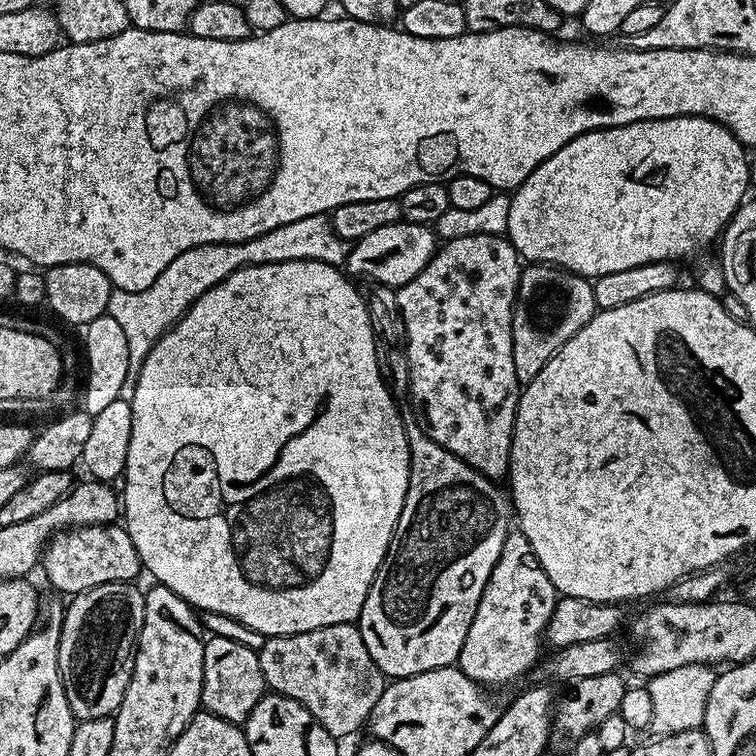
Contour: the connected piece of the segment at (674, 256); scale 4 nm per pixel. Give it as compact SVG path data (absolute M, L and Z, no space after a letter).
M675 116L661 120L643 120L617 128L599 128L593 132L584 132L578 138L566 142L546 162L542 162L511 193L509 202L509 224L506 238L516 248L525 261L537 264L555 264L567 272L576 272L580 276L595 278L602 274L614 274L617 270L634 270L634 266L646 266L654 262L681 262L687 256L696 256L703 248L708 248L719 241L723 230L732 215L744 203L748 192L748 156L745 145L740 143L734 133L717 120L705 116Z

